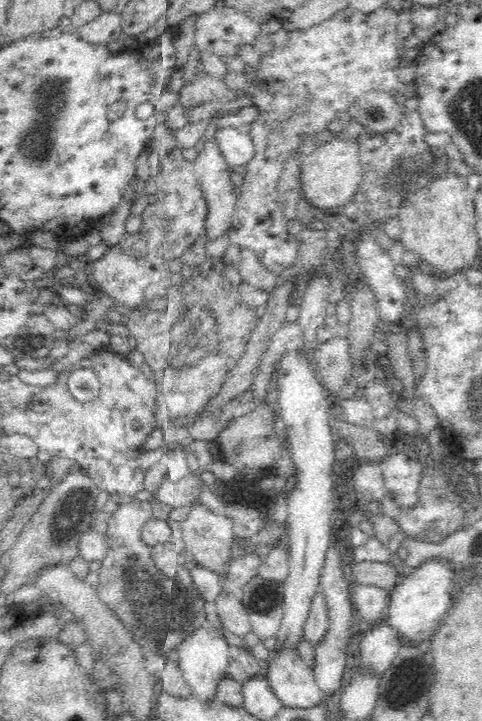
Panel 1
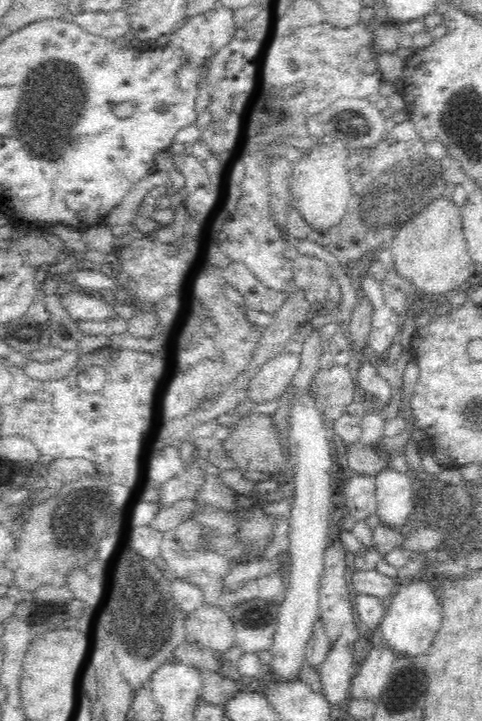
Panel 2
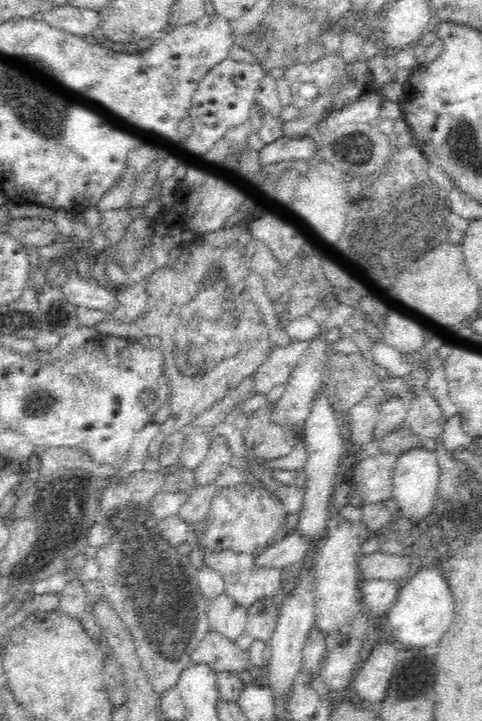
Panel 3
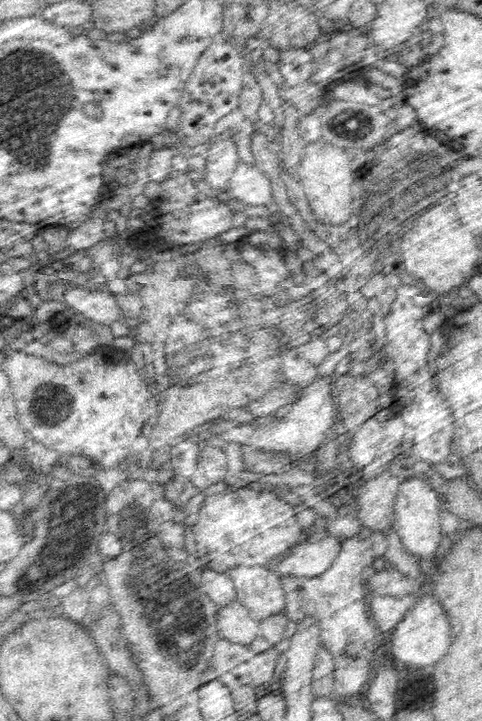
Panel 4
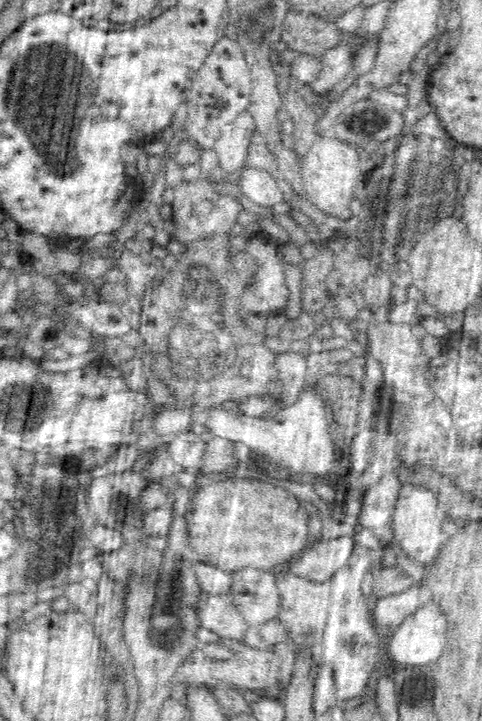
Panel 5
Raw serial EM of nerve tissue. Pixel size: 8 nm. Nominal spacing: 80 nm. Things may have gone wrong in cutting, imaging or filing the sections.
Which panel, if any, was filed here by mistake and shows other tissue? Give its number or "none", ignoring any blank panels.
none

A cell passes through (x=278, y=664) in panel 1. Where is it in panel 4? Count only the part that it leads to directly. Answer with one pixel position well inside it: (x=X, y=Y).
(x=326, y=717)

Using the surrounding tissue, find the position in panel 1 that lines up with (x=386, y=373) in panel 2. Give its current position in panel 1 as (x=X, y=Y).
(x=397, y=356)

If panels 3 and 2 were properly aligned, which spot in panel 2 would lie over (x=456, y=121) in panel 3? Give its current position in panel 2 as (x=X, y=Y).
(x=463, y=97)

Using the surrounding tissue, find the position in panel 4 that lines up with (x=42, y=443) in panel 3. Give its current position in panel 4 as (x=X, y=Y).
(x=59, y=450)

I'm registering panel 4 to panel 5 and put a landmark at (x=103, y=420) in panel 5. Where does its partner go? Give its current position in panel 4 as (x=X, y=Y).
(x=116, y=421)

